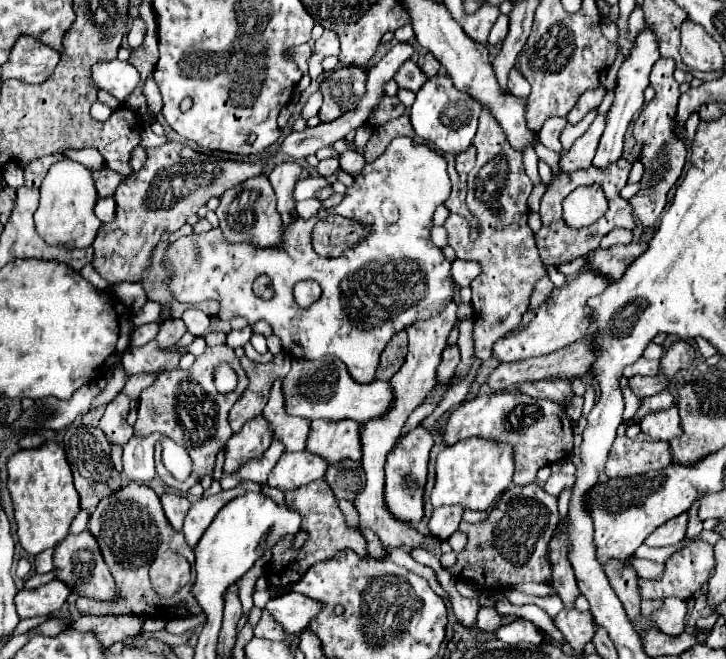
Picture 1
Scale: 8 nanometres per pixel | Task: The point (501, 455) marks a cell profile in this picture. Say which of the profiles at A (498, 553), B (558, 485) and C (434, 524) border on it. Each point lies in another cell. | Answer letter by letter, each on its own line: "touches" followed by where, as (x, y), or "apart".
A: touches (498, 497)
B: apart
C: touches (450, 505)

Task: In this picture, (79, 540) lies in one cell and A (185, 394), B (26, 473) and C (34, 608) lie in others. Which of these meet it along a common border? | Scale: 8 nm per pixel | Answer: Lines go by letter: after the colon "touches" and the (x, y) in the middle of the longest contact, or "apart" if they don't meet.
A: apart
B: touches (61, 540)
C: touches (65, 583)

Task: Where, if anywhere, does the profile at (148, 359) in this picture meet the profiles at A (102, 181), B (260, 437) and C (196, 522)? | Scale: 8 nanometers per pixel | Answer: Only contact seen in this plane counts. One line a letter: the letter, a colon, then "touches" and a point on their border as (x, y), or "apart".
A: apart
B: apart
C: apart

